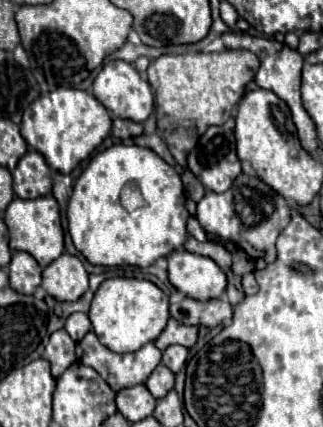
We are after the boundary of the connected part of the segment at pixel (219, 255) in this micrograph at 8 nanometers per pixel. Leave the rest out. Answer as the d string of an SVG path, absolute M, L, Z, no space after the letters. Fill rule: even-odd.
M190 237L184 247L186 247L188 251L192 251L192 253L206 255L206 257L214 259L224 271L230 269L230 265L232 265L232 255L228 253L228 249L222 247L222 245L218 245L218 243L214 243L214 241L204 241L204 243L200 243L200 241L196 241L194 237Z

